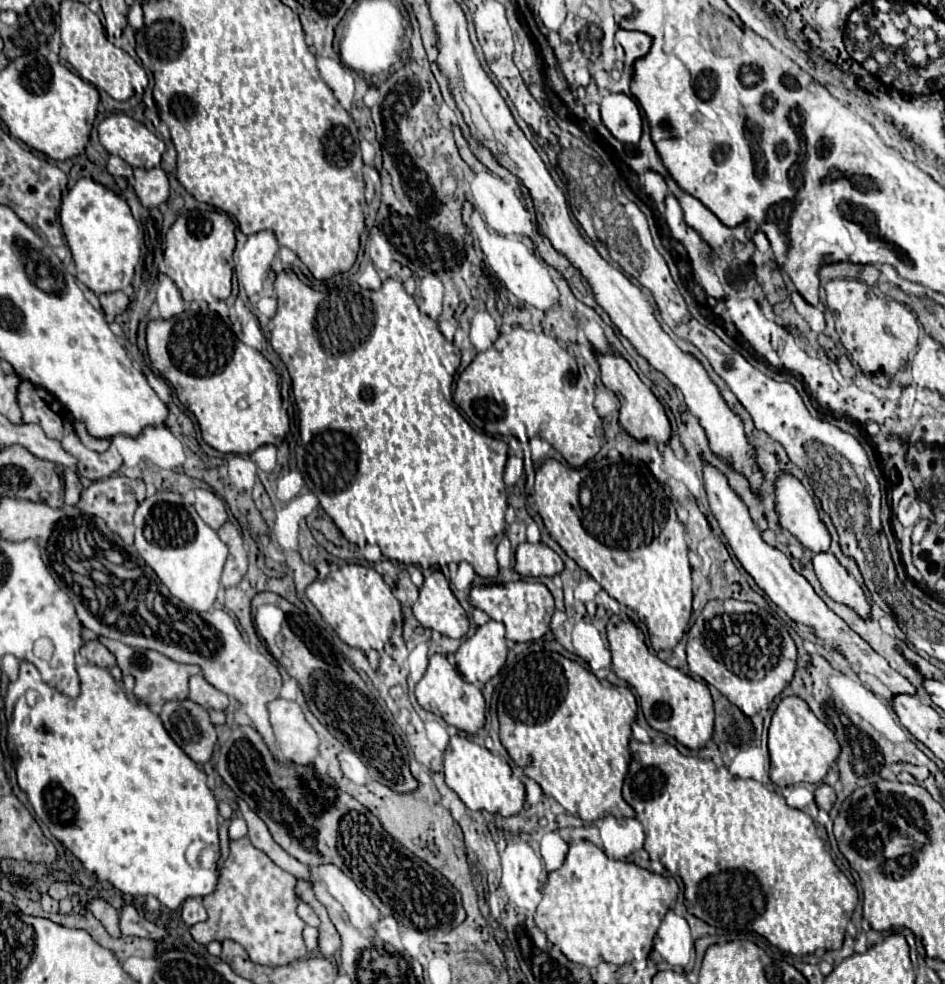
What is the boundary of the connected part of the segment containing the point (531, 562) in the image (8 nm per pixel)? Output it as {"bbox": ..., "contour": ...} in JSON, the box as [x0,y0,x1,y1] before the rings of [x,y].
{"bbox":[515,542,565,578],"contour":[[[523,542],[517,548],[517,562],[515,562],[515,570],[521,576],[549,576],[553,578],[555,574],[561,574],[565,570],[563,560],[559,558],[559,554],[555,554],[549,546],[545,544],[529,544]]]}

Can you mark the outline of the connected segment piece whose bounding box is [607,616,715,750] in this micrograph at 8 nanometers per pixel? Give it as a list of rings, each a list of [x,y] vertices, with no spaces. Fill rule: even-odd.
[[[611,616],[607,624],[607,640],[613,654],[613,670],[635,688],[639,696],[641,710],[651,728],[675,738],[691,750],[699,750],[713,736],[713,698],[705,682],[691,678],[689,674],[665,664],[645,646],[643,632],[629,620],[621,616]]]

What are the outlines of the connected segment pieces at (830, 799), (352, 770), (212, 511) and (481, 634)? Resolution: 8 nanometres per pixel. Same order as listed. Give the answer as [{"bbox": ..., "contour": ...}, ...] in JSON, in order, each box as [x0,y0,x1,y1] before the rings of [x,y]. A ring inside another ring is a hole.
[{"bbox":[815,784,835,812],"contour":[[[821,784],[821,786],[815,790],[815,802],[817,802],[817,806],[819,806],[821,810],[829,812],[829,810],[833,808],[833,804],[835,804],[835,792],[833,792],[833,788],[827,786],[827,784]]]},{"bbox":[337,750,369,784],"contour":[[[341,750],[341,752],[337,754],[337,760],[339,760],[339,764],[341,764],[343,774],[345,774],[349,780],[353,780],[355,784],[365,784],[365,782],[369,782],[365,764],[357,758],[357,754],[353,754],[351,750]]]},{"bbox":[195,490,227,530],"contour":[[[195,490],[195,510],[203,518],[203,522],[209,524],[213,530],[219,530],[219,526],[227,520],[223,500],[217,498],[211,490]]]},{"bbox":[455,620,507,686],"contour":[[[489,620],[471,638],[465,638],[455,652],[457,670],[471,684],[483,686],[505,666],[507,638],[501,622]]]}]

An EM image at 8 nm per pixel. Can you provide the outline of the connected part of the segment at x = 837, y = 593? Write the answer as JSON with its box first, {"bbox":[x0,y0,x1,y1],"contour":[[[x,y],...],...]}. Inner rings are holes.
{"bbox":[813,552,871,618],"contour":[[[831,552],[815,554],[813,568],[821,586],[825,586],[825,594],[829,598],[839,604],[845,604],[861,618],[871,618],[871,604],[867,602],[861,586],[855,582],[855,578],[849,576],[849,572],[839,564],[839,560]]]}

